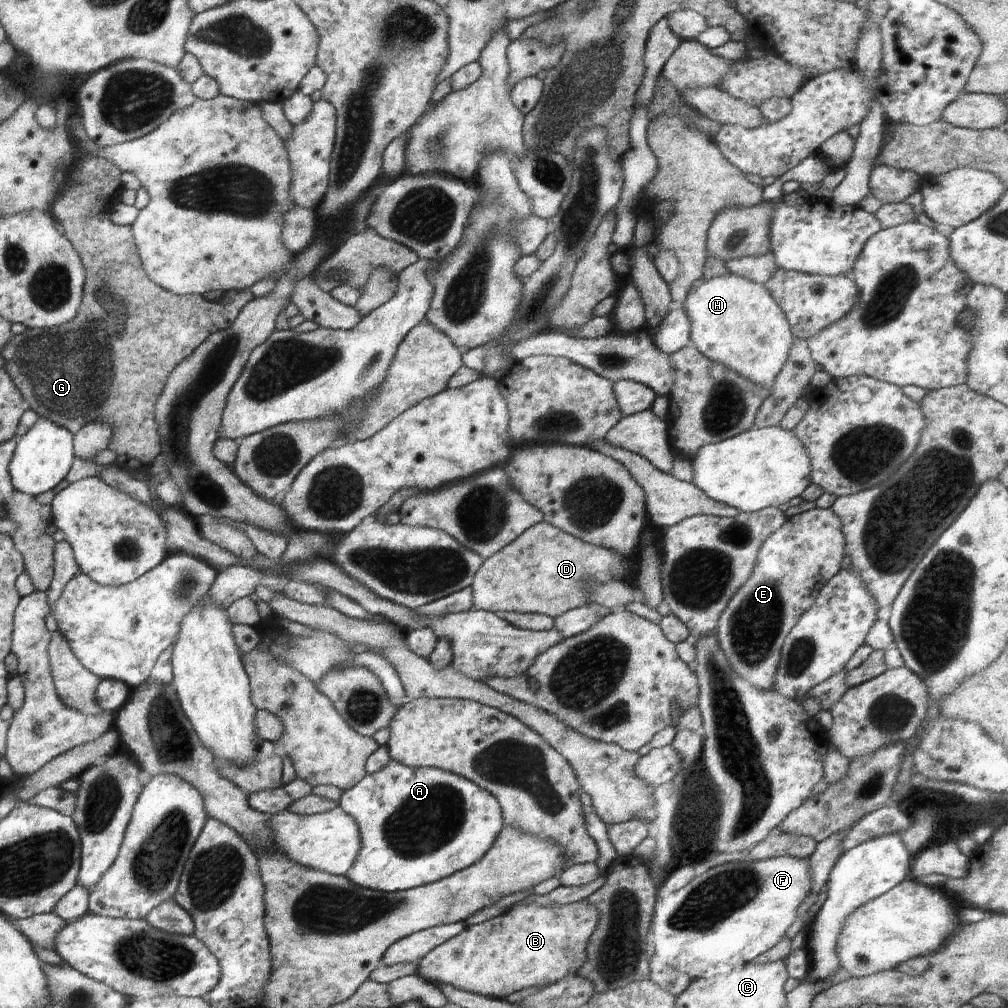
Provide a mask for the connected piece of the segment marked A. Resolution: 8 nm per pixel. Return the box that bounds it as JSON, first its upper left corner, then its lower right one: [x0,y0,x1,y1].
[338,759,504,893]

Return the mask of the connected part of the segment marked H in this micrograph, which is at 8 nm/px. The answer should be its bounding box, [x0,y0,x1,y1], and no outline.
[682,272,795,389]

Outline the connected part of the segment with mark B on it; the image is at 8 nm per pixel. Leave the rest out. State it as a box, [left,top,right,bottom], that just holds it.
[417,901,599,999]

